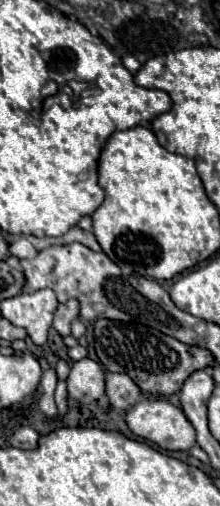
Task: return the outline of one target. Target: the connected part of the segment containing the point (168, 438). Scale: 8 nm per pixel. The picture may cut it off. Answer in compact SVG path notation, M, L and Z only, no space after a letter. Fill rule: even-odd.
M141 400L131 410L127 410L125 422L129 430L157 444L161 450L189 450L195 444L195 428L185 418L181 408L173 406L167 400Z

